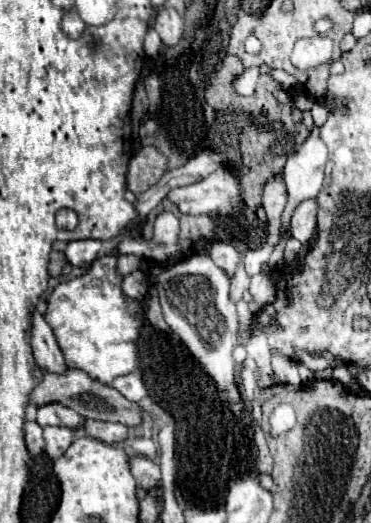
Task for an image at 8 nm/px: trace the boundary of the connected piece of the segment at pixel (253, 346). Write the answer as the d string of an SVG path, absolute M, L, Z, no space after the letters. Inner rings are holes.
M253 334L249 336L247 344L245 344L245 350L249 356L255 358L263 378L261 378L261 386L271 386L277 382L273 370L271 370L271 364L269 364L269 344L267 344L267 334Z

